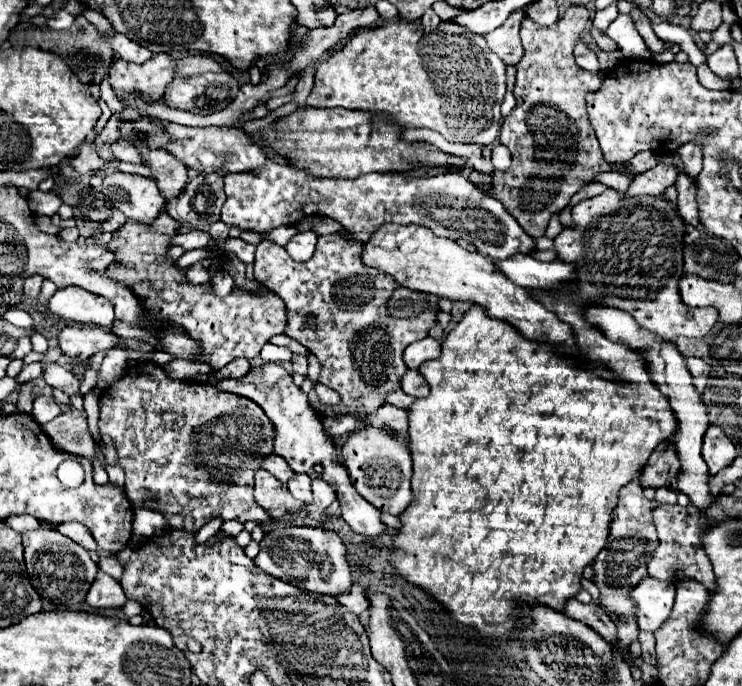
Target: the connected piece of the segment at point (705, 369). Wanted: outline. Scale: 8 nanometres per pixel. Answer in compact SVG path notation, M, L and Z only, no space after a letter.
M685 357L687 368L692 376L709 376L711 367L697 357Z

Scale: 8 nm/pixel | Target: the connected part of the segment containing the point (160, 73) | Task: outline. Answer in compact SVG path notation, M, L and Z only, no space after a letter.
M154 54L138 68L126 60L116 60L110 70L110 84L116 96L124 96L126 92L142 92L148 100L156 100L172 82L176 62L178 60L170 54Z

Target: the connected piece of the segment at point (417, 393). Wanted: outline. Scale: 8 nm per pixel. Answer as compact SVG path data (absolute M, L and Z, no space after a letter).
M408 370L408 372L404 374L404 378L402 378L402 390L404 390L406 394L414 396L414 398L424 398L424 396L428 396L428 394L430 394L428 388L430 388L430 386L426 384L426 378L424 378L420 372L416 372L416 370Z

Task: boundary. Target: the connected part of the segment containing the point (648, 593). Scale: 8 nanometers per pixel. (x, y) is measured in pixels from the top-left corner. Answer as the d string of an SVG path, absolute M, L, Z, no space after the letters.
M646 578L642 580L636 588L632 588L632 598L636 602L638 608L638 626L640 630L648 630L648 632L656 632L670 616L670 608L674 606L674 584L670 582L662 582L662 580L654 580L654 578Z

